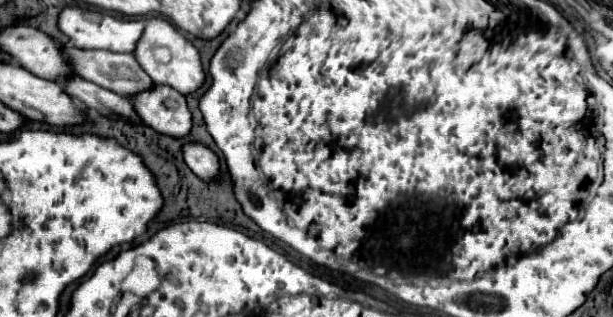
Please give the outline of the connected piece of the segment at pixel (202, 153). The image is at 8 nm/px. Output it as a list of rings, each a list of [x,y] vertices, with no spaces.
[[[186,143],[182,147],[182,155],[186,165],[204,181],[212,181],[218,171],[220,171],[220,163],[216,153],[212,153],[206,145],[202,143]]]

